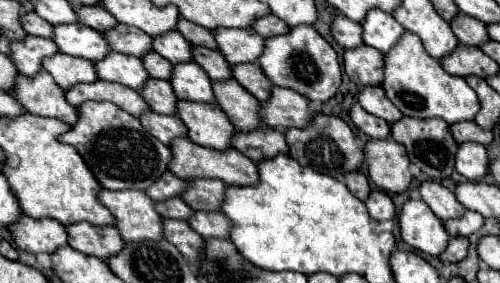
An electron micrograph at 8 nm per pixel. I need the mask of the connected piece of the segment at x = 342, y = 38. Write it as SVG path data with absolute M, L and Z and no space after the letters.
M339 16L333 20L333 38L343 46L343 48L359 48L363 46L363 32L361 32L361 24L351 22L345 16Z

